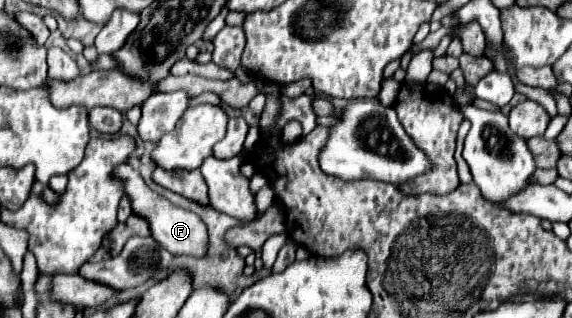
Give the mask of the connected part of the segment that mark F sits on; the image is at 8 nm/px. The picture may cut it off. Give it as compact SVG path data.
M120 165L114 171L114 175L124 181L124 193L132 197L132 209L134 209L134 213L142 215L150 223L152 237L164 249L168 249L172 255L188 255L188 257L196 257L196 259L204 259L208 255L208 229L206 229L204 221L196 213L180 209L180 207L174 207L164 197L160 197L158 193L150 191L146 187L146 183L142 181L140 173L134 171L130 165Z

